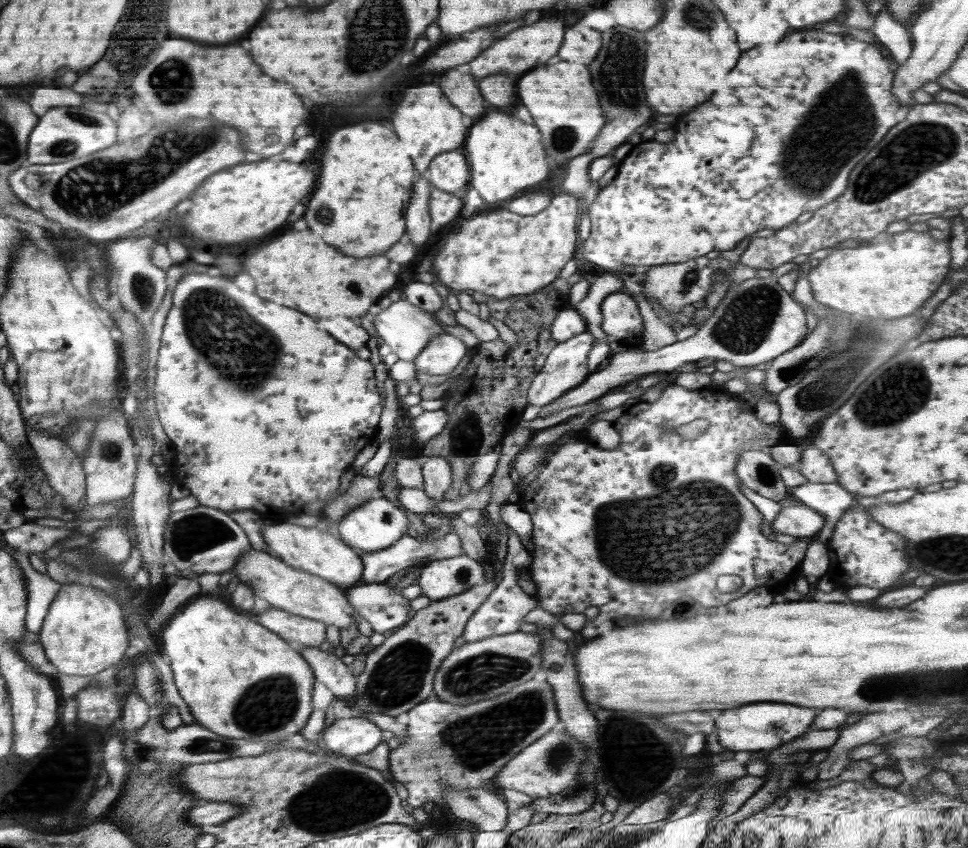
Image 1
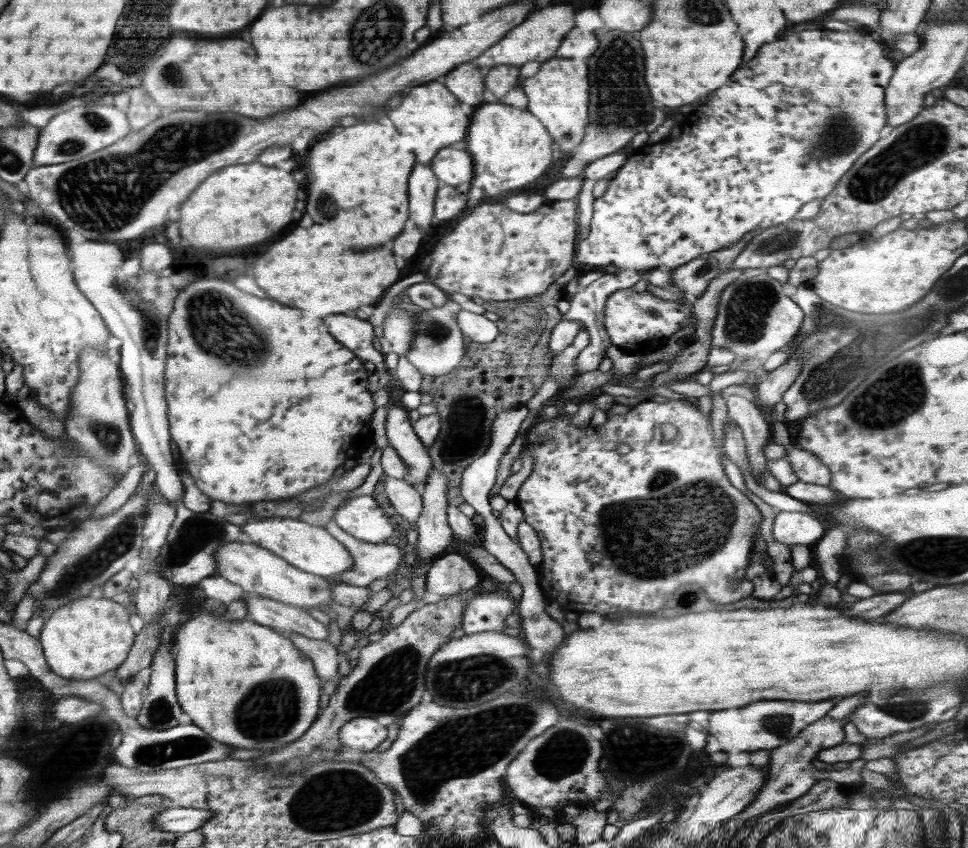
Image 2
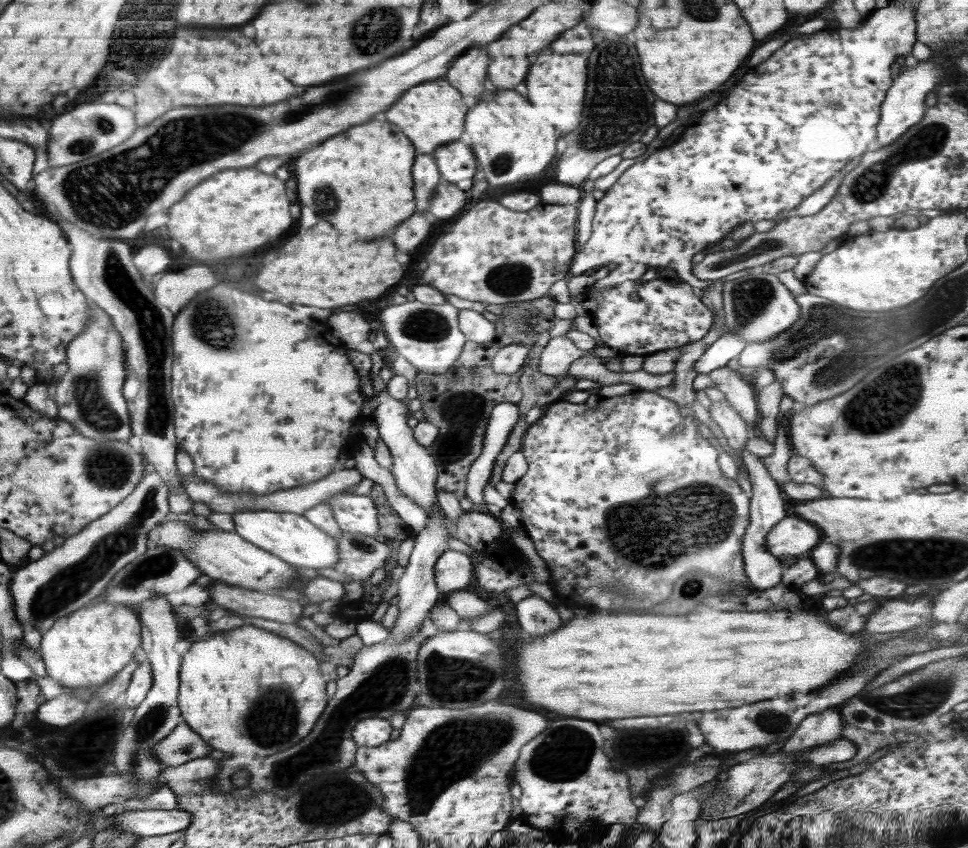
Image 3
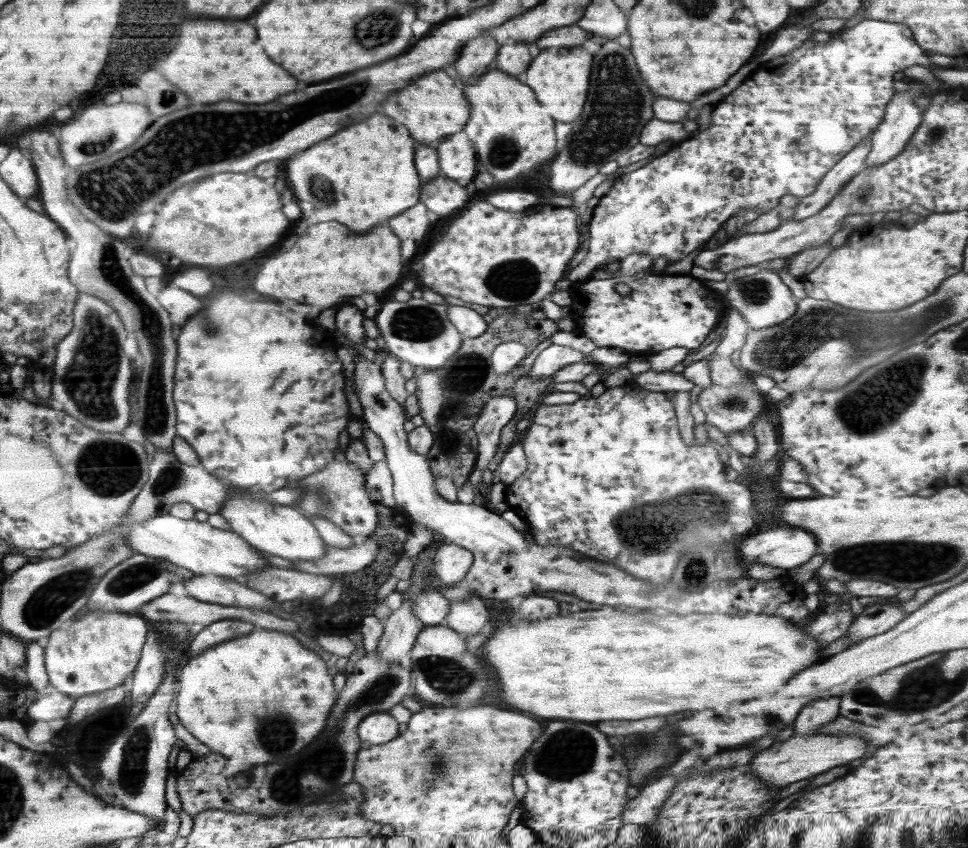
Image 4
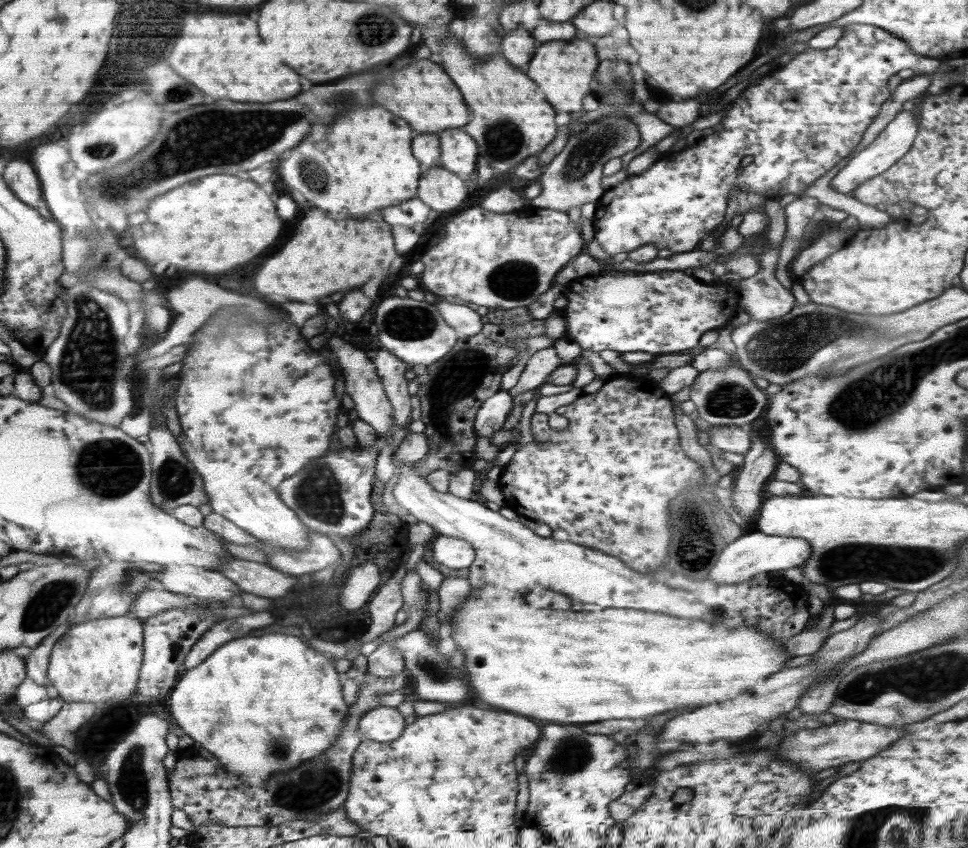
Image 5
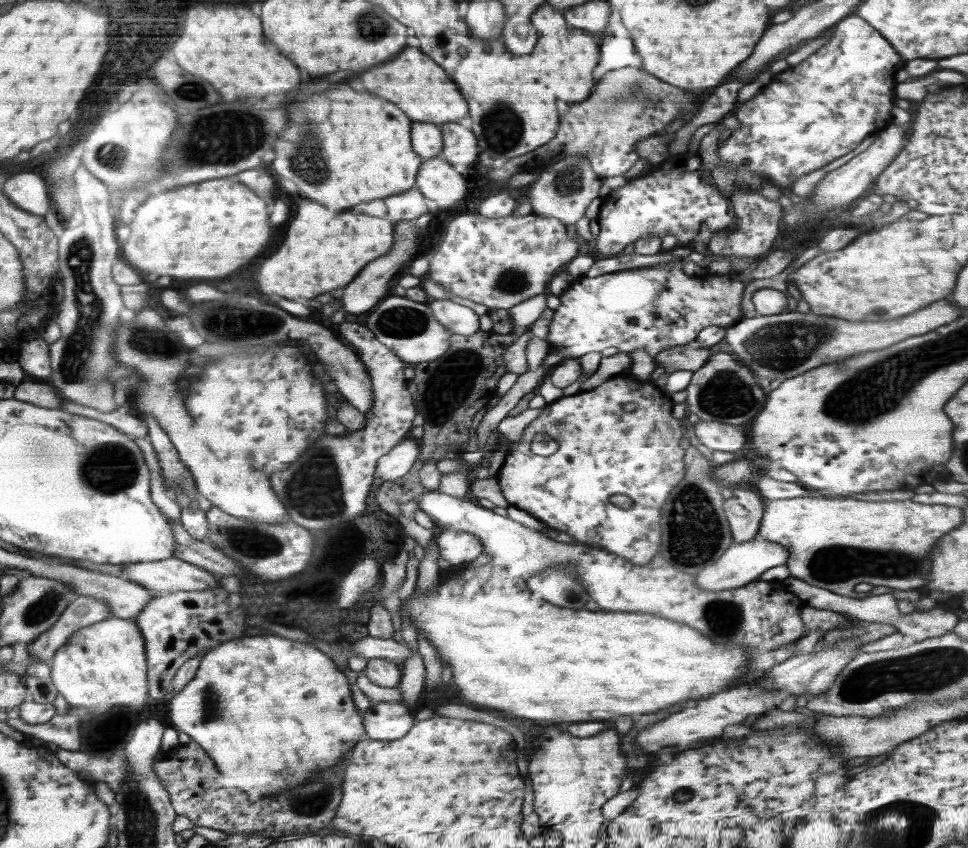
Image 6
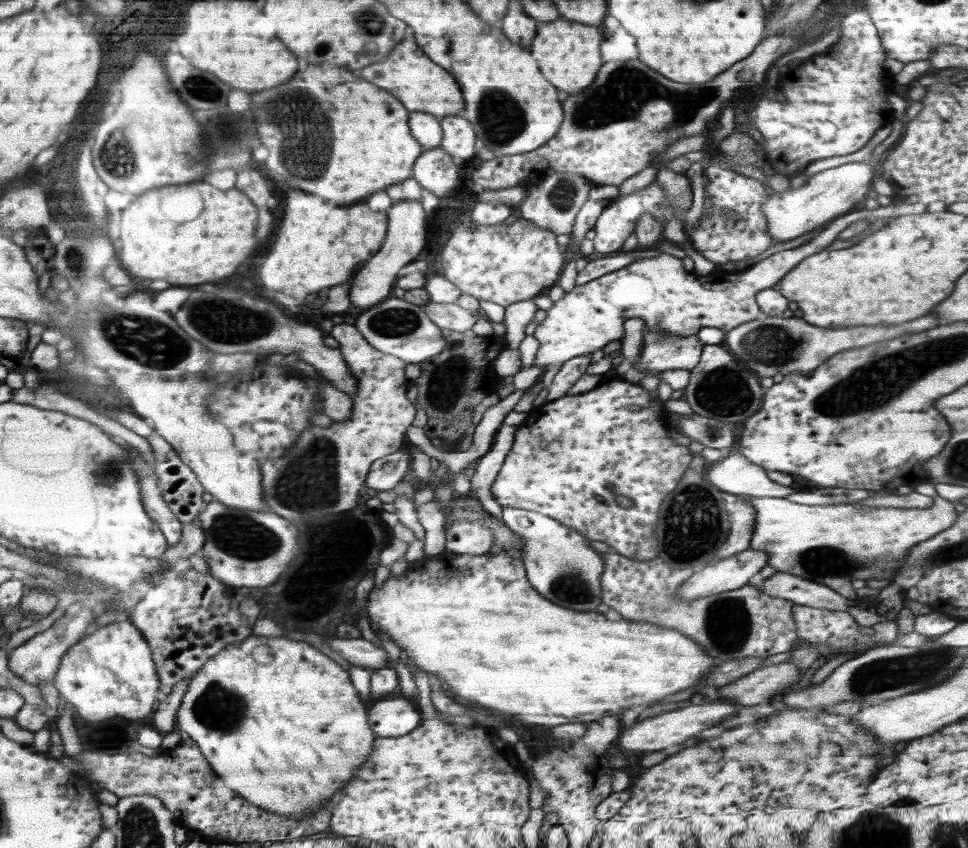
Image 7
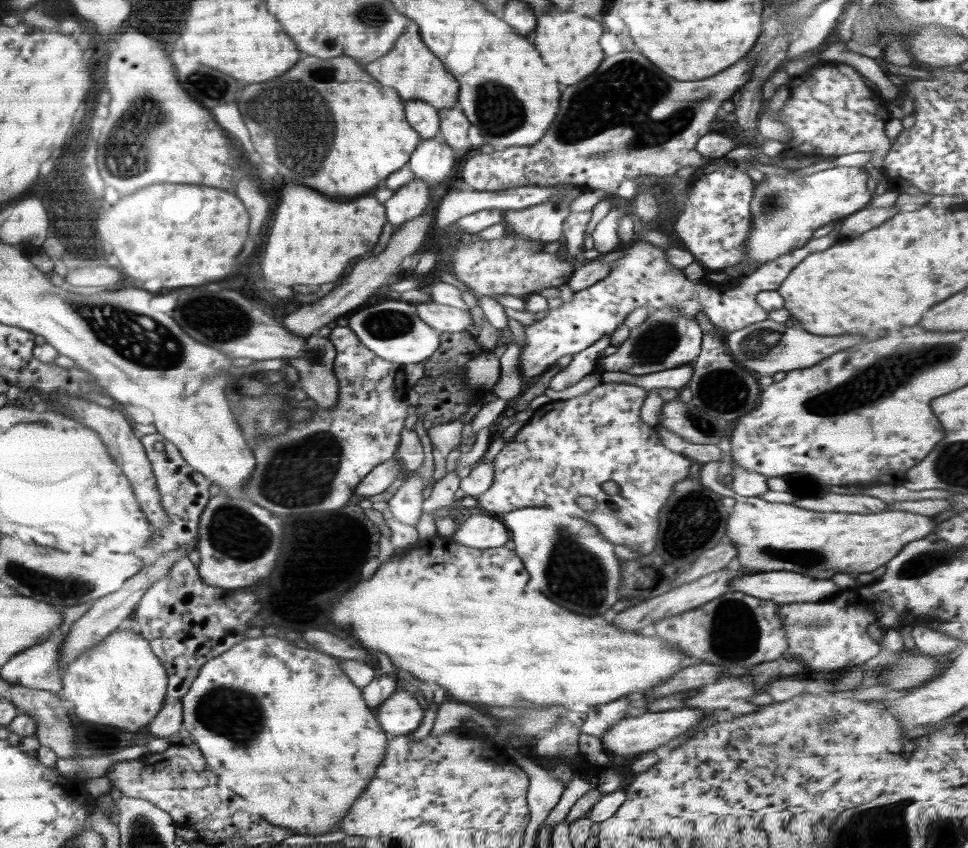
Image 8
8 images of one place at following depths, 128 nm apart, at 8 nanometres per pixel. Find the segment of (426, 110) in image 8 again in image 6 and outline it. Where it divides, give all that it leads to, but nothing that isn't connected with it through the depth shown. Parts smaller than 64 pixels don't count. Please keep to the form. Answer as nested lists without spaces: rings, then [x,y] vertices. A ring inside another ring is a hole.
[[[413,122],[411,144],[414,152],[424,161],[439,156],[443,150],[443,136],[439,126],[433,122]]]

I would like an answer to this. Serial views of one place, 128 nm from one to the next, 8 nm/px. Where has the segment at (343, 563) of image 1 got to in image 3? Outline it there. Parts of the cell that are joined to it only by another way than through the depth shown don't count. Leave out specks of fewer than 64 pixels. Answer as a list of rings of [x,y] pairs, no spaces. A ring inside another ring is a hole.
[[[268,509],[265,511],[236,511],[232,518],[235,532],[244,540],[278,556],[290,565],[318,570],[332,568],[340,560],[338,541],[314,526],[304,515],[293,512],[272,512]]]

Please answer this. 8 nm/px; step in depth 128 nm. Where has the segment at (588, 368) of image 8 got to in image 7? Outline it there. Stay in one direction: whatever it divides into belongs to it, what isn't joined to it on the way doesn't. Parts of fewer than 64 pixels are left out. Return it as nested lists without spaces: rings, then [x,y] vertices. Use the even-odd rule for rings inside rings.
[[[584,354],[567,360],[561,364],[560,371],[556,373],[552,383],[548,387],[548,395],[546,402],[552,402],[562,396],[566,396],[566,392],[572,388],[582,374],[587,372],[587,368],[591,365],[591,354]]]

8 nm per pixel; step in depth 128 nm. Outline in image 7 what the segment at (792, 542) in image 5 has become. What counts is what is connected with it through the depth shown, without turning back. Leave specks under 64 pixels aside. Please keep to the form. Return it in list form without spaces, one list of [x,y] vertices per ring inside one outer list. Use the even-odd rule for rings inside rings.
[[[743,550],[728,559],[707,565],[688,578],[675,595],[681,600],[696,600],[720,592],[738,590],[748,585],[750,579],[768,566],[770,555],[766,550]]]

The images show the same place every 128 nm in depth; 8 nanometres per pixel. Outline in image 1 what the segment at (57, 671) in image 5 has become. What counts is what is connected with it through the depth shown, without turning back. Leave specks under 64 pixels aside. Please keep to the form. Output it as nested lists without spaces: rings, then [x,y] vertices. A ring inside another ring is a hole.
[[[75,583],[61,586],[56,598],[50,604],[48,615],[38,632],[38,638],[47,660],[56,666],[58,673],[69,675],[88,676],[102,672],[108,666],[120,662],[120,658],[128,648],[128,634],[122,618],[122,608],[118,606],[118,602],[98,588]]]

